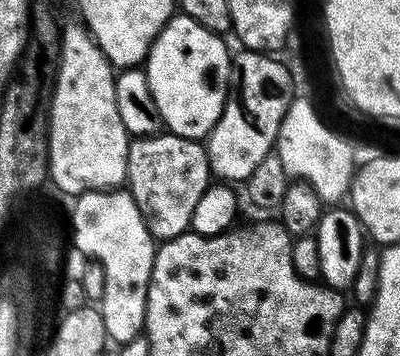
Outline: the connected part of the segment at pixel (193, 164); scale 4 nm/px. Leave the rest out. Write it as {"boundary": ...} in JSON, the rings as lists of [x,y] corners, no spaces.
{"boundary":[[[172,134],[130,139],[127,190],[135,198],[154,241],[170,240],[190,231],[191,214],[195,214],[195,206],[210,183],[209,153],[202,141]]]}

